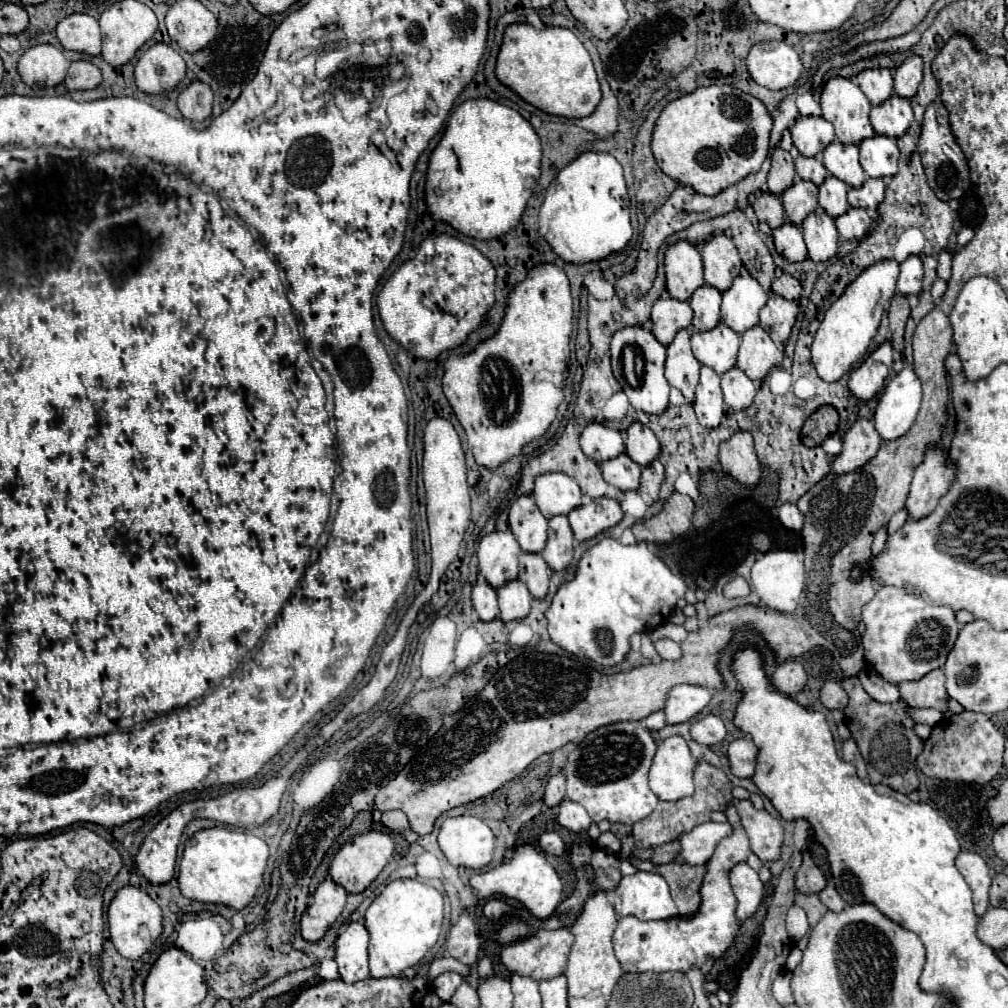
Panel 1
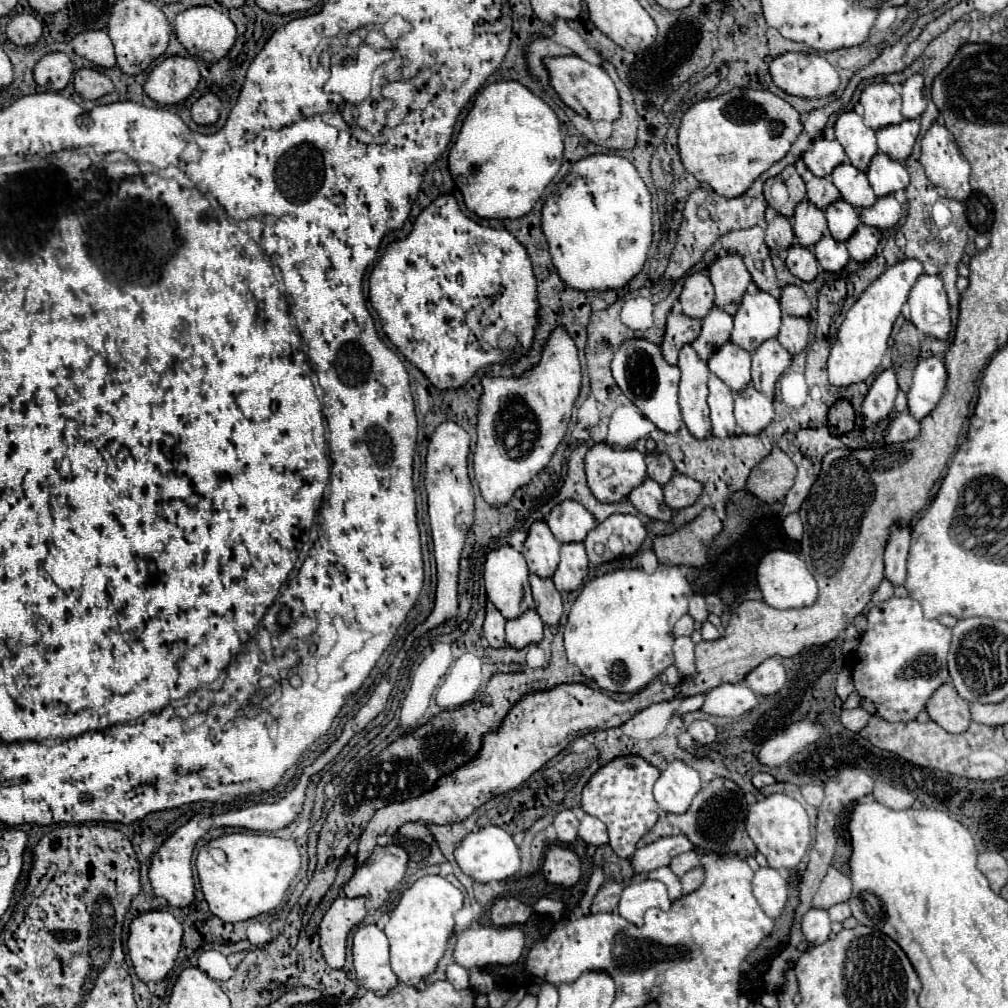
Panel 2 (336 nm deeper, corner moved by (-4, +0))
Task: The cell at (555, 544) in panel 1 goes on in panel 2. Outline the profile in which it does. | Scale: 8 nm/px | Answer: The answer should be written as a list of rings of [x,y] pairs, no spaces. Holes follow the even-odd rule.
[[[583,543],[561,545],[561,563],[553,575],[553,583],[559,591],[575,591],[583,585],[589,571],[589,559]]]

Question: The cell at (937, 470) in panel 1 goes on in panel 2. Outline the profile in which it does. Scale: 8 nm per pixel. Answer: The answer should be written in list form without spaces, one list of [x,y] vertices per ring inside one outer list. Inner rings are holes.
[[[895,523],[891,527],[891,537],[885,547],[885,579],[891,581],[891,585],[903,585],[905,583],[905,563],[911,543],[911,529],[901,527]]]

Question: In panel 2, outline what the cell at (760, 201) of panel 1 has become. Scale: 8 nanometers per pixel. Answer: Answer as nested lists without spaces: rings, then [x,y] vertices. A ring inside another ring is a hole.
[[[775,215],[775,219],[771,219],[767,223],[767,235],[765,235],[765,245],[773,251],[779,249],[789,249],[793,245],[793,227],[791,221],[783,215]]]

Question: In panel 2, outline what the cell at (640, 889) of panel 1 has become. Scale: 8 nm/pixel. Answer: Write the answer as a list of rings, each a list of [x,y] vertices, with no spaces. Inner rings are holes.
[[[641,881],[627,885],[621,893],[619,901],[619,915],[627,919],[633,925],[643,925],[643,915],[647,909],[657,907],[667,911],[671,907],[671,901],[667,897],[667,887],[661,881]]]

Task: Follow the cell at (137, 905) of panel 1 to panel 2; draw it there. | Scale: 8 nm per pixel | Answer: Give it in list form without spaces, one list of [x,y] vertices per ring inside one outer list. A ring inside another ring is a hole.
[[[149,911],[149,913],[135,917],[131,923],[127,951],[129,951],[129,957],[133,961],[137,977],[143,983],[163,981],[177,961],[181,943],[183,943],[183,927],[169,911]]]

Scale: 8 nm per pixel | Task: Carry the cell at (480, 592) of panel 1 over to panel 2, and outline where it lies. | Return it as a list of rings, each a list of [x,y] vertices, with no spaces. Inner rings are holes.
[[[495,607],[487,609],[483,633],[485,633],[485,639],[489,641],[491,647],[505,647],[505,623],[507,621],[503,619],[503,615]]]

